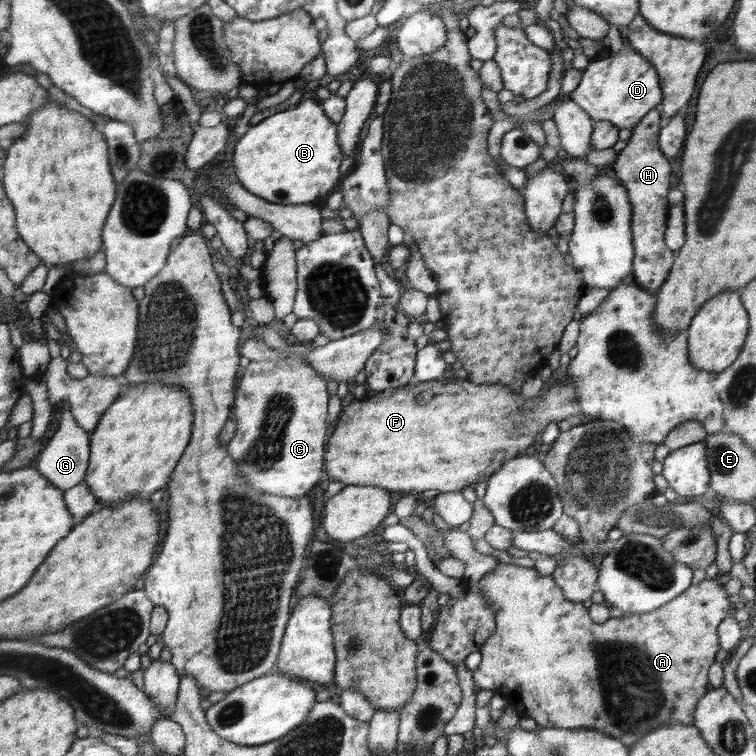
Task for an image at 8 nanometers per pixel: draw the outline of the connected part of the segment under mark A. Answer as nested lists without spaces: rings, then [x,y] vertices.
[[[500,561],[498,568],[494,568],[492,572],[484,574],[477,584],[478,589],[482,591],[482,597],[488,603],[492,603],[492,609],[496,613],[496,630],[488,638],[488,641],[484,642],[483,648],[479,650],[480,654],[482,654],[482,661],[478,668],[473,671],[474,684],[481,689],[514,694],[512,698],[508,698],[508,702],[514,704],[520,718],[532,718],[532,720],[536,721],[537,726],[543,728],[573,729],[578,728],[578,726],[586,727],[587,729],[594,728],[601,734],[618,739],[619,742],[624,742],[626,746],[636,744],[650,730],[656,730],[658,726],[662,726],[666,722],[675,721],[685,726],[694,724],[696,705],[708,692],[706,690],[708,666],[714,664],[714,654],[720,650],[720,646],[718,646],[719,634],[716,634],[716,628],[719,628],[720,624],[726,620],[731,608],[730,596],[724,589],[723,579],[720,583],[716,582],[714,578],[704,579],[692,585],[690,589],[680,597],[676,597],[674,601],[668,602],[654,612],[644,613],[641,616],[610,617],[603,623],[596,623],[592,620],[588,605],[570,601],[552,576],[540,575],[532,567],[506,564]]]

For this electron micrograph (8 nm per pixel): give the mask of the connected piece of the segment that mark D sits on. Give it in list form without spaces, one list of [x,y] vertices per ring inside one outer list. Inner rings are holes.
[[[625,45],[619,52],[603,52],[588,67],[574,92],[572,101],[582,106],[591,117],[604,119],[617,127],[632,129],[662,100],[662,78],[648,58],[640,55],[632,46]]]

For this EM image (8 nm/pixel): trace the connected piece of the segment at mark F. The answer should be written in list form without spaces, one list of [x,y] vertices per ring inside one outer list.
[[[567,376],[564,380],[556,382],[556,384],[550,387],[550,390],[543,392],[540,391],[539,395],[535,398],[524,398],[520,393],[512,393],[508,388],[504,386],[492,386],[488,384],[478,385],[468,380],[461,380],[453,378],[452,380],[437,379],[434,381],[420,382],[416,385],[407,385],[402,388],[396,388],[394,390],[384,390],[383,392],[371,393],[361,399],[360,401],[355,399],[348,399],[345,402],[342,412],[333,427],[332,438],[328,438],[328,454],[324,454],[324,472],[326,472],[326,481],[338,481],[342,484],[348,485],[362,485],[362,486],[380,486],[380,488],[393,490],[398,494],[400,493],[416,493],[422,496],[422,492],[425,490],[436,489],[441,493],[448,491],[461,491],[464,487],[468,487],[474,482],[480,482],[488,480],[488,477],[492,476],[492,473],[498,471],[504,462],[510,460],[525,452],[530,445],[534,442],[538,433],[542,434],[547,425],[551,422],[558,422],[570,418],[570,416],[583,416],[580,413],[580,406],[578,406],[578,400],[575,397],[575,391],[573,390],[573,381],[568,379]]]

